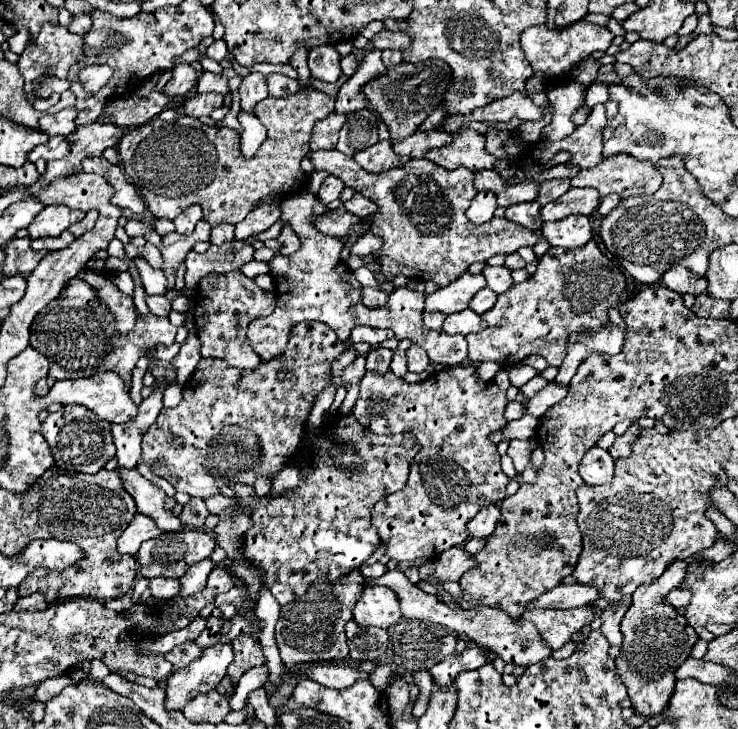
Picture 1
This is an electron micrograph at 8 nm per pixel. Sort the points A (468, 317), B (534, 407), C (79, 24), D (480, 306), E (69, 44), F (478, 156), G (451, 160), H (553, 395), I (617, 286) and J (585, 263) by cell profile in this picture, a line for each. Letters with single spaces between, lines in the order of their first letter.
A
B H
C
D
E
F G
I J

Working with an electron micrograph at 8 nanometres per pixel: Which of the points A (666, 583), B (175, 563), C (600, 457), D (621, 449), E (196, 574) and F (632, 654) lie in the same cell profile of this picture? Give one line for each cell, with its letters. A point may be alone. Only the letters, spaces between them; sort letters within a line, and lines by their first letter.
A F
B
C
D
E

